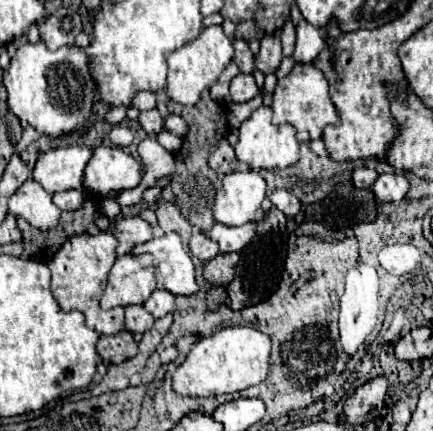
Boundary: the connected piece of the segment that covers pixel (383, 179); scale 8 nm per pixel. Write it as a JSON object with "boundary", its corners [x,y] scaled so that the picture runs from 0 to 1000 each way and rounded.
{"boundary":[[[878,404],[855,441],[873,469],[924,469],[942,436],[942,418],[928,404]]]}

